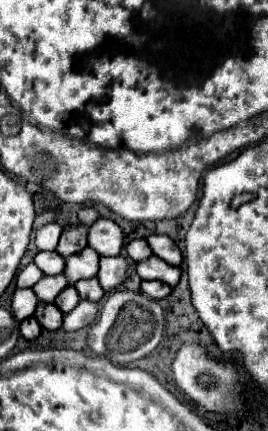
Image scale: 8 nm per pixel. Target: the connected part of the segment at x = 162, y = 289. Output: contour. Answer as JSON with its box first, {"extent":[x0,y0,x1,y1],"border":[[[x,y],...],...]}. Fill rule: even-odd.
{"extent":[142,280,170,300],"border":[[[152,280],[152,282],[142,282],[142,292],[154,300],[160,300],[160,298],[166,298],[170,294],[170,286],[160,282],[160,280]]]}

